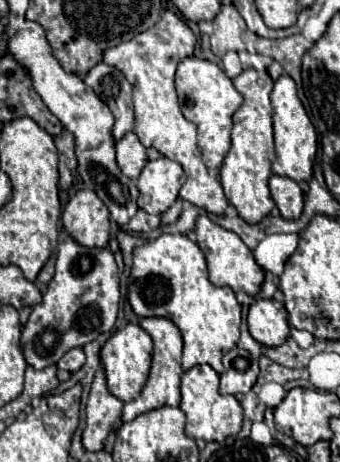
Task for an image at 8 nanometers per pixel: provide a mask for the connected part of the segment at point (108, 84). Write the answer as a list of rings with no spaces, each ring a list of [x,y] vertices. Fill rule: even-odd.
[[[107,63],[95,65],[83,79],[111,109],[115,115],[113,137],[119,141],[127,131],[133,129],[133,103],[131,103],[131,85],[125,75]]]

